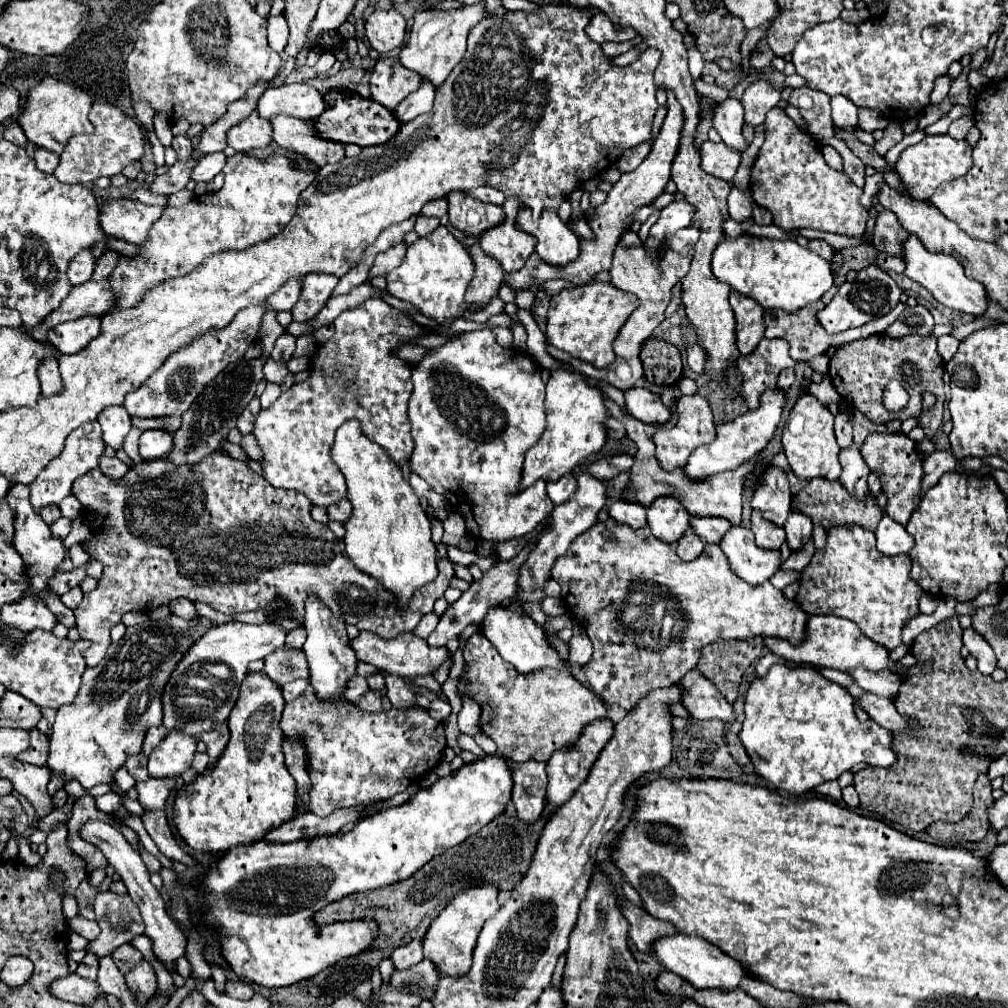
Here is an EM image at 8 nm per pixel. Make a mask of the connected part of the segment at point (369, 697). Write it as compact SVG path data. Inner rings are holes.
M368 691L366 695L362 695L362 699L358 701L358 705L364 711L380 711L382 709L382 705L380 705L380 693L378 691Z

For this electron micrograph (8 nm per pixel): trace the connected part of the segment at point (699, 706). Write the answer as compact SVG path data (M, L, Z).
M696 669L688 671L680 681L682 687L682 705L690 713L690 719L720 719L724 723L734 719L732 705L722 699L714 683L702 677Z

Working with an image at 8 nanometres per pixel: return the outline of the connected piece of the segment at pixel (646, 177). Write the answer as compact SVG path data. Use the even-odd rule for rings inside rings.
M668 91L668 115L660 127L660 133L656 135L656 139L652 141L650 153L646 155L646 159L630 173L622 173L622 177L618 179L618 183L612 185L612 189L608 191L608 197L602 205L598 205L592 213L586 215L586 221L590 225L590 229L594 231L594 241L580 241L580 257L570 263L568 267L554 267L548 263L542 263L542 259L534 253L526 265L520 271L512 271L506 275L506 285L512 291L524 291L530 289L534 283L544 283L550 279L566 279L574 285L586 285L590 283L600 271L608 271L612 265L612 253L614 247L618 245L618 239L622 237L622 233L626 233L630 229L630 225L634 223L634 211L638 207L644 205L652 205L652 201L664 193L666 183L670 181L670 165L678 153L680 147L680 137L682 137L682 125L684 125L684 113L682 113L682 105L676 101L674 93Z

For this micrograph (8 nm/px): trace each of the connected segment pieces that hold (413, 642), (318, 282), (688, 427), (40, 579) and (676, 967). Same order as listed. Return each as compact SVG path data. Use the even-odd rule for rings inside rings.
M360 631L356 639L350 639L350 647L354 647L356 659L362 663L370 663L374 665L378 671L388 671L388 673L396 673L400 677L420 677L420 675L432 675L442 663L444 659L450 659L450 653L446 651L446 647L434 649L430 647L424 639L416 637L414 633L402 633L394 639L382 639L376 633L370 631Z
M310 273L304 277L304 287L300 301L292 309L294 321L310 321L326 305L332 289L336 287L338 277L328 273Z
M700 395L680 397L680 401L678 401L678 423L672 429L656 431L652 437L652 441L656 445L656 459L658 459L660 467L666 471L682 467L696 447L708 445L714 439L716 439L716 429L714 429L714 421L712 421L712 411L708 407L708 401Z
M14 485L8 495L6 501L10 505L10 509L14 511L14 547L20 553L20 557L24 559L24 563L30 565L28 575L30 575L30 589L36 595L38 591L42 591L42 587L48 585L48 579L56 573L56 565L62 563L64 559L64 545L60 539L54 539L50 535L50 527L42 521L42 517L30 507L30 487L28 485Z
M682 933L680 935L668 935L668 937L656 939L652 943L652 953L666 971L682 977L684 981L692 983L698 989L710 989L710 987L736 989L738 983L748 975L746 969L738 961L734 961L724 951L720 951L718 947L714 947L712 943L708 943L700 937L686 937Z

